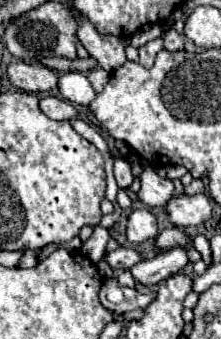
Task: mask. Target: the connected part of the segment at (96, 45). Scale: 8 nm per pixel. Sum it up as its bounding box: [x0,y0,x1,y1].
[77,18,127,72]

